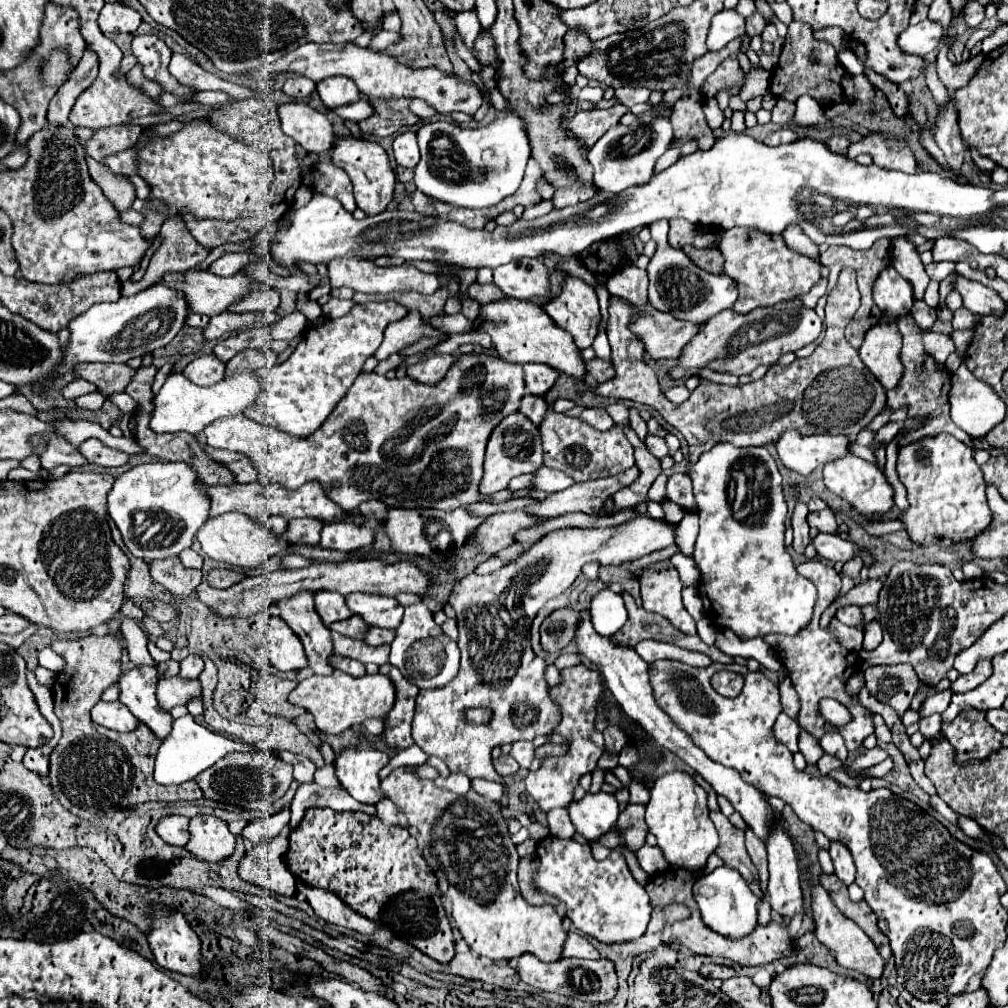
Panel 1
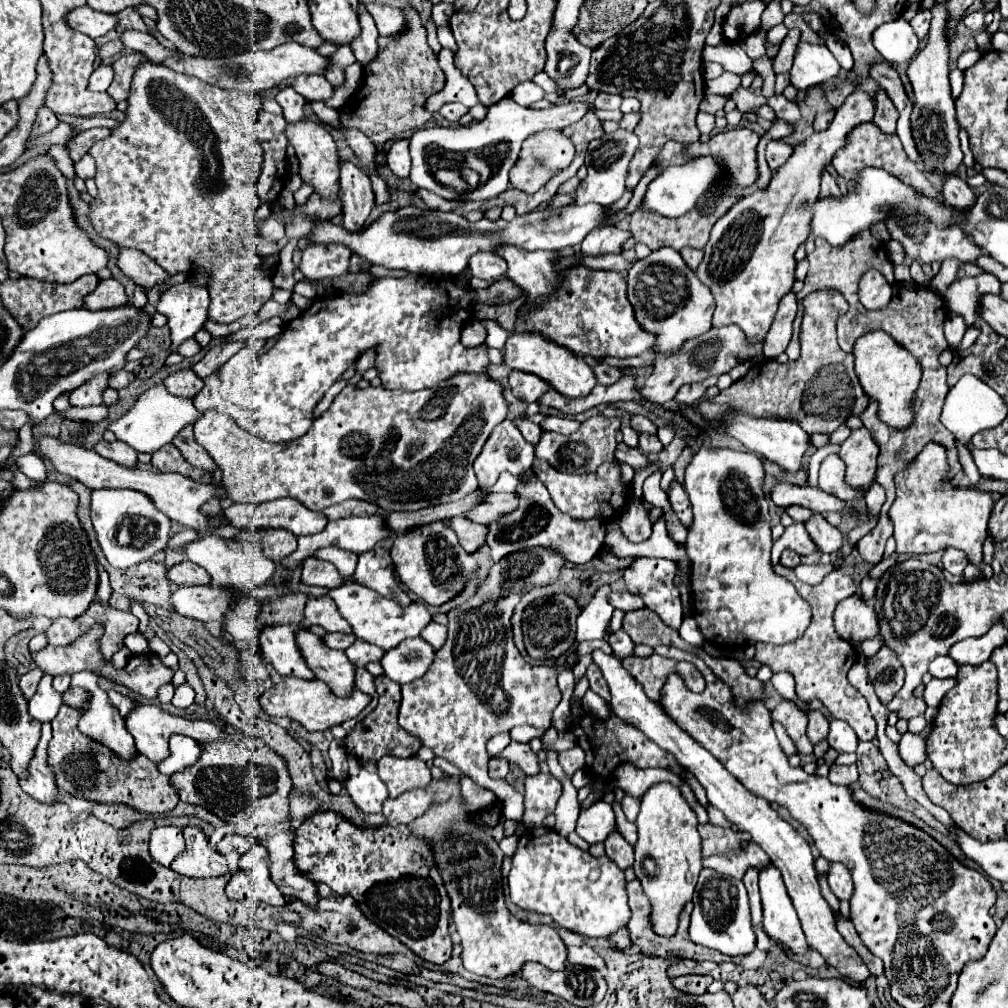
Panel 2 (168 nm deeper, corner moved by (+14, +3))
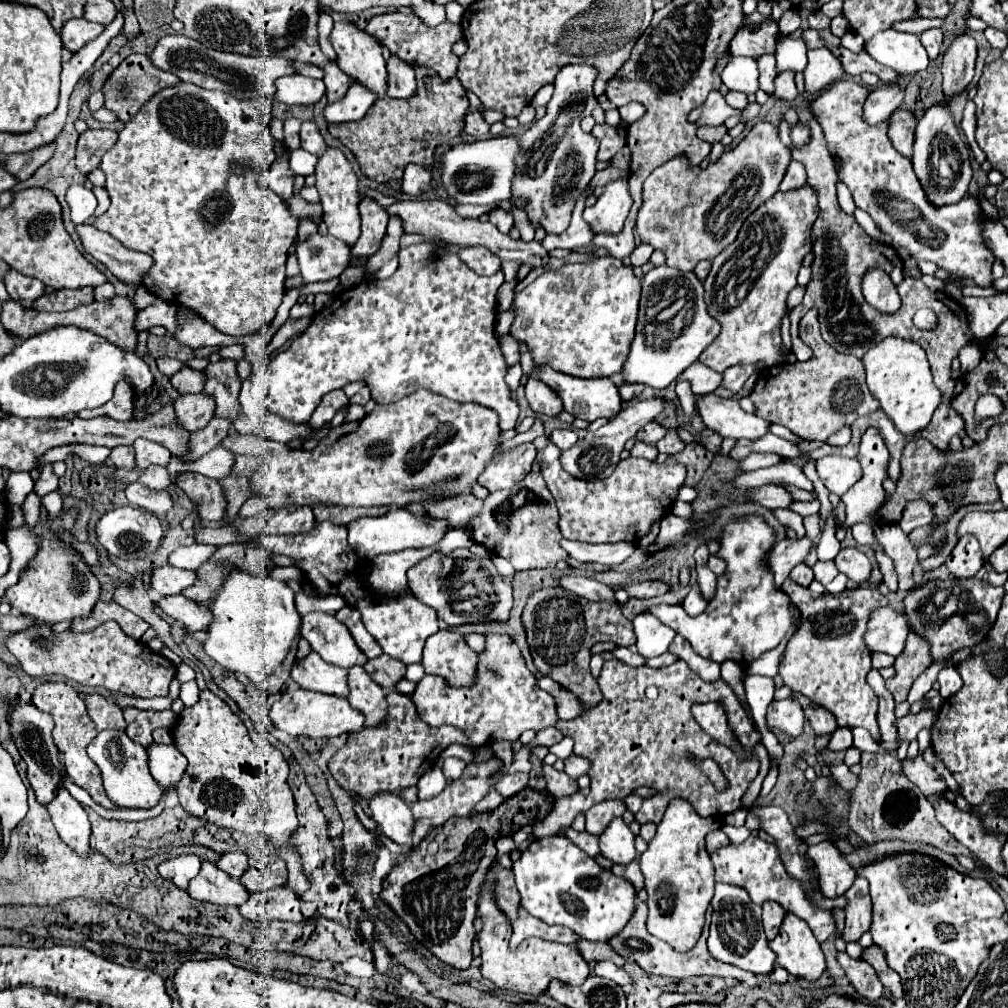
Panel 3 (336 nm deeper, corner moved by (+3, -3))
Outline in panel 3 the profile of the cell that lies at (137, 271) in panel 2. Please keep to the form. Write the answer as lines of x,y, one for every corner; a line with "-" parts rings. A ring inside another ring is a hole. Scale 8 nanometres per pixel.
89,224
77,226
79,238
85,246
85,250
103,262
111,274
115,274
125,284
131,284
135,288
143,286
143,278
147,276
147,270
151,268
151,256
145,252
129,250
119,240
111,238
105,232
99,232
97,228

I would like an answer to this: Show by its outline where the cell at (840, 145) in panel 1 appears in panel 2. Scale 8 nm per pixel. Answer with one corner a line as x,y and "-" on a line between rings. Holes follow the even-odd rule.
862,90
852,92
844,104
836,108
828,130
814,132
802,146
794,148
794,154
772,176
764,190
756,188
746,194
712,228
696,276
710,288
716,300
712,320
716,328
736,324
742,328
748,344
758,344
766,338
782,296
788,294
794,284
795,252
810,233
812,206
820,192
820,172
830,164
838,148
846,144
848,132
856,124
870,122
872,118
874,98

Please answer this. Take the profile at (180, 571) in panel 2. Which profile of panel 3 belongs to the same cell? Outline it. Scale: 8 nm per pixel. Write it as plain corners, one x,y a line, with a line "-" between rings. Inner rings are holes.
165,564
161,568
155,568
151,574
151,590
159,596
171,596
179,594
191,584
195,584
197,572
195,570
183,570
171,564

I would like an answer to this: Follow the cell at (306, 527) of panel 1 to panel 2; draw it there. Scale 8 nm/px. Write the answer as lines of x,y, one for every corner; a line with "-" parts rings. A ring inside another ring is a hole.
268,528
260,532
240,532
234,540
244,540
244,542
260,542
264,548
264,556
272,562
280,562
282,558
290,556
296,550
296,538
292,532
284,532
278,528

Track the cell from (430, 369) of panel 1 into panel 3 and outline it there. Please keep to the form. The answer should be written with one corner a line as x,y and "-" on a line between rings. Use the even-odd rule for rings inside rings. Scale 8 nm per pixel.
429,242
407,246
399,250
397,256
399,268
391,278
371,282
363,280
359,286
339,292
329,308
313,316
301,338
293,340
287,350
271,358
267,364
269,392
263,400
265,410
287,422
305,424
327,392
343,388
355,380
365,380
377,402
395,402
419,388
425,388
451,400
483,404
499,414
501,430
515,428
519,404
511,398
511,388
505,382
507,362
493,334
497,316
495,294
505,280
503,272
489,278
479,276
459,260
457,252
435,248
-
433,254
437,254
441,262
431,262

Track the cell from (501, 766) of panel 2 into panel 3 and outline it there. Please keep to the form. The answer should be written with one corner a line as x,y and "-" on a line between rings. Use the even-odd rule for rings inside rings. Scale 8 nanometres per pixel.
523,772
507,774
507,776
503,776
503,778
495,784
495,790
497,790
501,796
509,798
509,796
521,792
521,790
527,786
527,780
529,780
529,776
523,774

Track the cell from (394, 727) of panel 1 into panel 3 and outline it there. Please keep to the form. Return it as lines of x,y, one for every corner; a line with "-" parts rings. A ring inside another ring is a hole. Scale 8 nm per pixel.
387,694
389,714
375,728
363,728
361,732
349,734
347,744
331,758
329,770
333,778
351,794
371,798
373,794
387,790
399,794
401,788
413,786
419,778
437,762
439,754
451,744
467,742
465,734
453,726
431,728
415,712
415,704
407,694

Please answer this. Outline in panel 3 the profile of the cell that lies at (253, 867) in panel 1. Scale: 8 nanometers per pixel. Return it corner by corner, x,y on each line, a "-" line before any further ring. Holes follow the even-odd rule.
277,886
267,892
251,894
249,900
243,906
239,906
239,912
245,918
257,920
261,924
267,924
271,920
289,920
289,922
303,920
299,910
299,898
287,886

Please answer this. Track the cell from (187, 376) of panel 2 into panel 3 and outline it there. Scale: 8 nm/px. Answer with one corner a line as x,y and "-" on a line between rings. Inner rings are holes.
199,392
199,394
181,394
175,400
177,420
189,432
207,426
213,412
215,412
215,400
209,394
203,394
203,392

